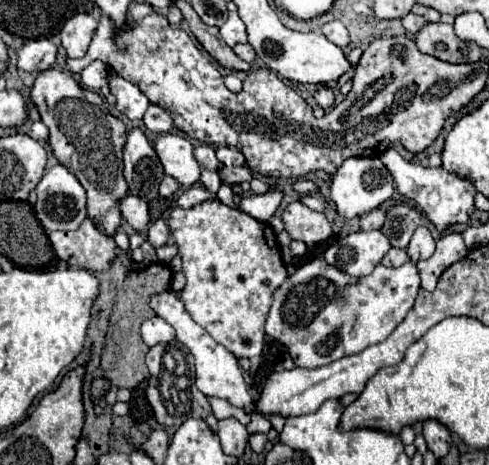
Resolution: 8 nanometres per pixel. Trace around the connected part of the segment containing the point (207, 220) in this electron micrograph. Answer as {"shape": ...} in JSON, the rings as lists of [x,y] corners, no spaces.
{"shape":[[[206,203],[206,205],[198,205],[198,207],[194,207],[194,209],[174,207],[172,213],[170,213],[170,217],[168,217],[168,225],[170,225],[170,231],[172,231],[174,239],[176,239],[178,253],[180,253],[182,263],[184,263],[184,265],[182,265],[182,273],[186,275],[186,285],[184,285],[184,289],[180,291],[180,301],[184,303],[184,309],[190,313],[190,317],[192,317],[198,325],[202,325],[202,327],[210,333],[210,337],[212,337],[214,341],[218,341],[220,345],[224,345],[224,347],[226,347],[236,359],[242,359],[242,357],[246,357],[246,359],[260,357],[262,351],[264,351],[264,345],[266,345],[264,323],[266,323],[266,317],[268,317],[270,305],[272,305],[272,301],[274,301],[274,291],[276,291],[276,289],[288,279],[286,263],[284,263],[284,259],[282,259],[282,247],[278,245],[276,235],[274,235],[274,229],[270,227],[270,223],[258,221],[258,219],[246,215],[244,211],[240,211],[240,209],[232,209],[232,207],[224,205],[224,203]]]}

